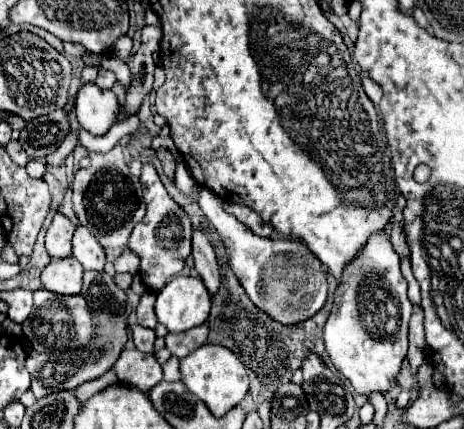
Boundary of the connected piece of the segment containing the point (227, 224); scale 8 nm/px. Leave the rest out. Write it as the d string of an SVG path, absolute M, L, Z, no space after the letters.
M207 189L201 191L199 205L205 217L211 221L211 225L217 229L227 251L229 267L233 269L241 287L245 289L249 299L271 319L285 325L295 325L311 319L325 305L327 271L323 267L321 273L321 261L317 257L313 259L313 253L303 241L289 241L289 239L275 241L269 237L255 235L247 225L237 221L233 215L227 215L217 195L209 193Z

